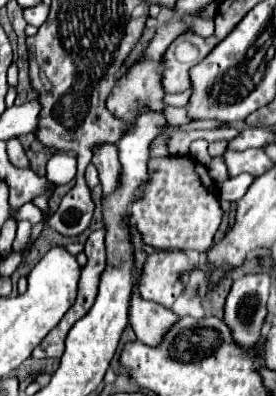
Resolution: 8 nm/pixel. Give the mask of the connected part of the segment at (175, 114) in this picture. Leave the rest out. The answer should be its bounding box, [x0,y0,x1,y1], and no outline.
[164,106,192,126]

